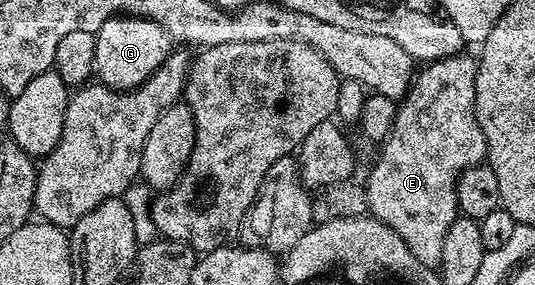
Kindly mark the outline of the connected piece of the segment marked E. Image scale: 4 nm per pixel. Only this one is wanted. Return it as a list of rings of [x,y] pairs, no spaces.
[[[466,55],[449,56],[427,63],[423,67],[426,69],[423,72],[421,69],[415,75],[414,83],[410,85],[409,92],[397,109],[390,133],[380,144],[382,153],[379,154],[370,177],[364,181],[369,215],[400,234],[419,265],[434,266],[439,263],[440,250],[444,250],[444,234],[448,234],[448,226],[452,226],[452,222],[460,215],[458,179],[465,168],[486,160],[486,139],[474,113],[478,65],[475,57]]]

